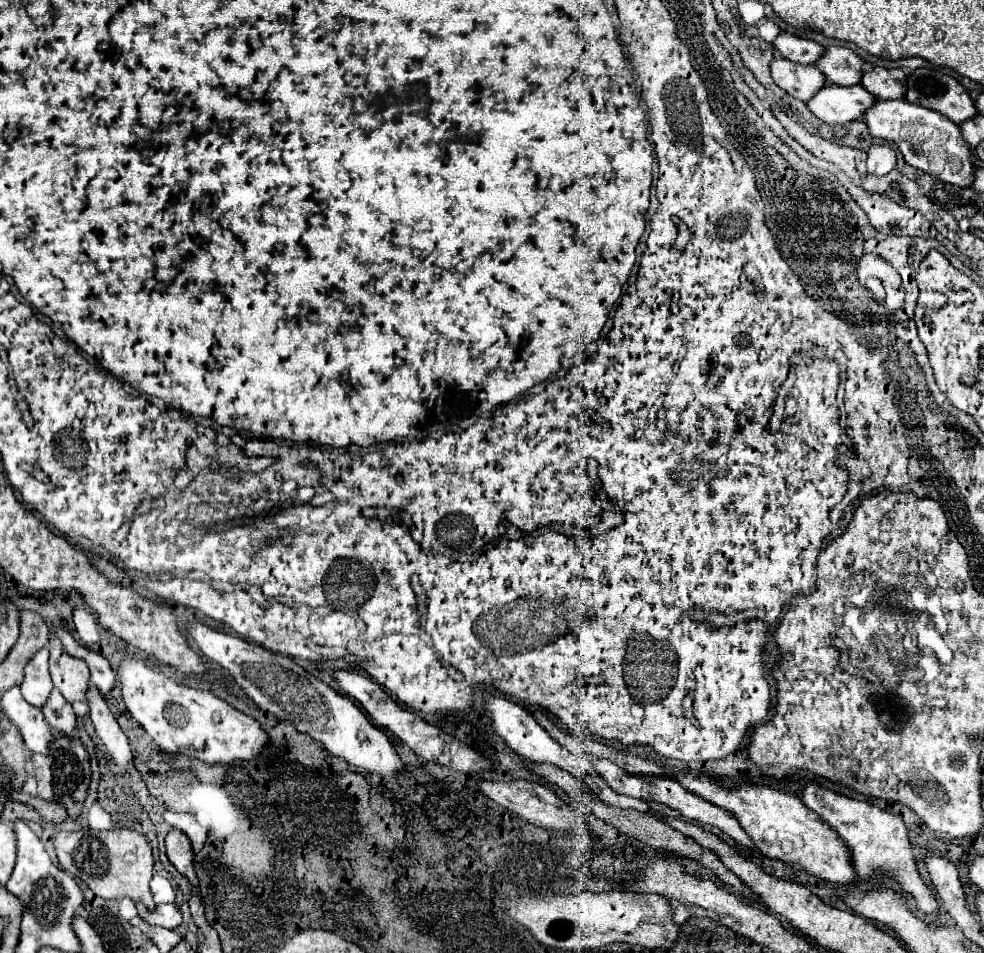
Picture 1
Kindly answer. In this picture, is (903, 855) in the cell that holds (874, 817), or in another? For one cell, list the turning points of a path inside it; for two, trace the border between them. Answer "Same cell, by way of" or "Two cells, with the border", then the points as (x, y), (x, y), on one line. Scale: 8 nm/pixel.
Same cell, by way of (883, 839)

